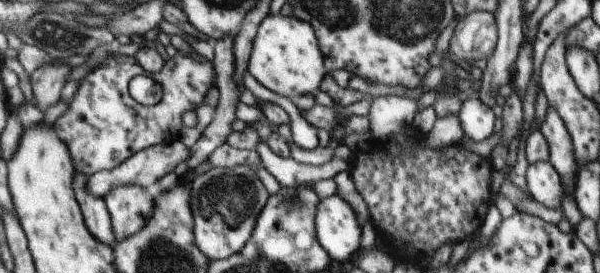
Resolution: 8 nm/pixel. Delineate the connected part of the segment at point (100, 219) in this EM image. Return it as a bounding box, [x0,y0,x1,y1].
[75,173,116,245]

